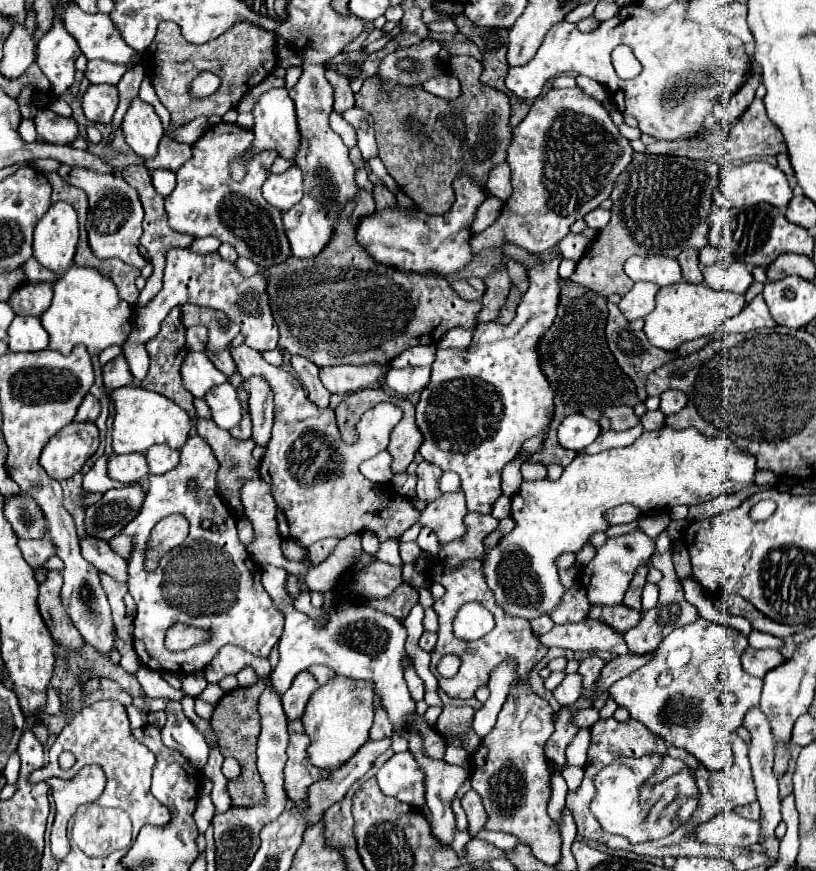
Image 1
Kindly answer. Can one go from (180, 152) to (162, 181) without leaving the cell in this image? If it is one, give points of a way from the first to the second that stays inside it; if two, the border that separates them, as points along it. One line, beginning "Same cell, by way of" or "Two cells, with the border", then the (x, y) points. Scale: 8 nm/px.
Two cells, with the border (151, 172), (153, 172), (154, 170), (164, 168), (166, 168), (166, 170), (168, 171), (176, 172)

